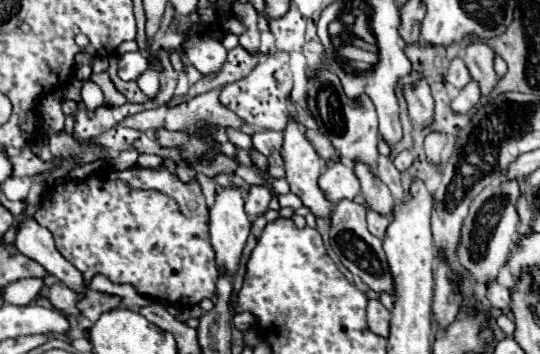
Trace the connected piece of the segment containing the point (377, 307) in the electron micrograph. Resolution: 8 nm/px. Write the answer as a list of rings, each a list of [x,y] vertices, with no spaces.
[[[380,300],[368,302],[368,326],[374,334],[388,338],[390,334],[390,312],[380,304]]]

